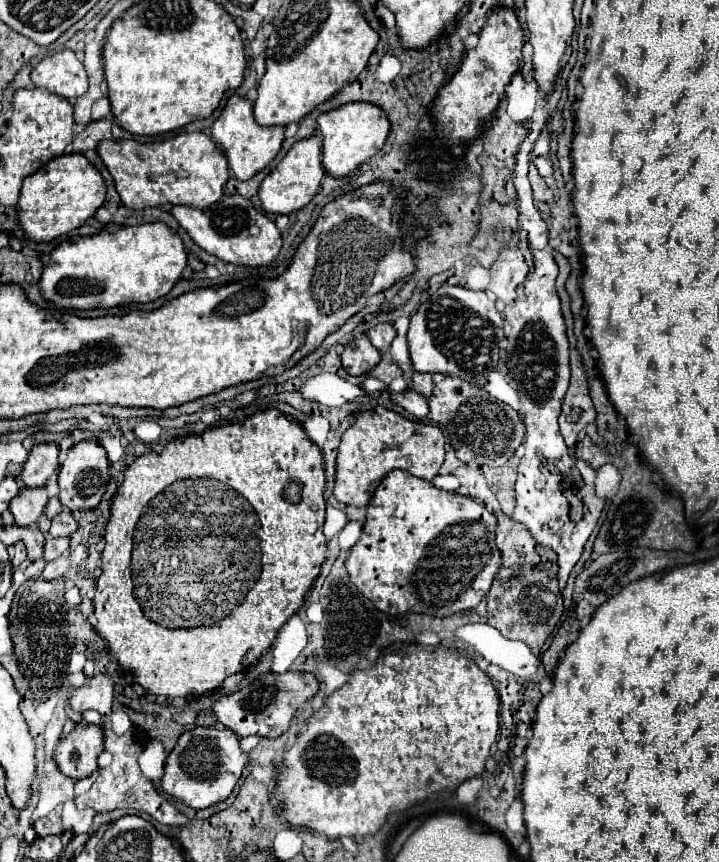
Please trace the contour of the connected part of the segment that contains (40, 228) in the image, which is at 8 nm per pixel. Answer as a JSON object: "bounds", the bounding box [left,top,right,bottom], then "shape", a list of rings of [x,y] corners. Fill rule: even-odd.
{"bounds":[18,154,106,242],"shape":[[[64,154],[50,160],[42,170],[24,180],[20,200],[18,200],[18,218],[22,230],[34,242],[52,242],[54,238],[80,228],[96,210],[104,204],[106,184],[102,174],[88,162],[82,154]]]}

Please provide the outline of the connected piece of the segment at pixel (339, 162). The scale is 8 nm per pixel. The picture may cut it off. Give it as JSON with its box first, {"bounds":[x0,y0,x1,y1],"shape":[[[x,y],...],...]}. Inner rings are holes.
{"bounds":[318,102,390,178],"shape":[[[348,102],[338,108],[332,108],[318,116],[318,126],[322,132],[322,154],[324,168],[334,178],[344,178],[352,174],[362,162],[370,160],[386,142],[390,132],[390,120],[384,108],[372,102]]]}

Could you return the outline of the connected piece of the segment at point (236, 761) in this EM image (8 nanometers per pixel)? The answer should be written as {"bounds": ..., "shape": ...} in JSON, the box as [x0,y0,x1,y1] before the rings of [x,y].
{"bounds":[162,728,248,810],"shape":[[[194,728],[180,736],[176,748],[168,754],[168,768],[164,766],[162,788],[170,796],[182,800],[194,810],[210,808],[224,802],[236,786],[244,766],[248,764],[246,752],[240,750],[238,736],[228,728]]]}

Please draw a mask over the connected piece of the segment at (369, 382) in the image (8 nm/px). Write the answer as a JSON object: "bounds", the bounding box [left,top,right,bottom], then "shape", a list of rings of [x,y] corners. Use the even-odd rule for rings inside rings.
{"bounds":[364,378,388,396],"shape":[[[366,378],[366,382],[364,382],[364,392],[366,394],[370,394],[370,396],[378,396],[380,392],[386,392],[388,390],[388,386],[382,382],[382,380],[376,380],[376,378]]]}

